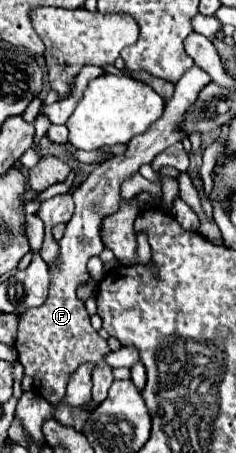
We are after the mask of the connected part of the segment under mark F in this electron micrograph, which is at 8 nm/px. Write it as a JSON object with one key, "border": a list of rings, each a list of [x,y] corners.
{"border":[[[196,63],[180,77],[176,83],[172,99],[164,103],[164,113],[150,129],[142,135],[136,135],[130,143],[124,155],[116,155],[114,159],[104,161],[102,165],[96,165],[88,179],[78,185],[78,189],[72,193],[76,211],[74,217],[68,221],[64,237],[60,239],[60,253],[58,259],[48,263],[50,265],[50,289],[48,297],[40,307],[26,309],[20,313],[20,325],[18,325],[18,339],[16,339],[16,349],[18,349],[18,361],[24,367],[24,373],[34,379],[34,391],[42,395],[50,405],[56,407],[53,416],[60,425],[72,427],[82,433],[92,409],[83,409],[82,406],[72,407],[65,401],[66,385],[72,373],[82,365],[82,363],[92,363],[94,370],[92,374],[92,398],[88,404],[98,407],[110,389],[110,383],[114,381],[110,365],[104,361],[104,357],[110,353],[110,347],[106,339],[102,339],[94,327],[90,325],[90,315],[84,307],[84,301],[78,299],[76,291],[80,285],[88,281],[88,269],[86,263],[90,257],[100,255],[104,249],[104,243],[100,239],[100,227],[102,221],[116,213],[120,207],[120,183],[138,173],[140,165],[152,163],[152,159],[162,153],[166,147],[182,141],[186,133],[182,131],[182,121],[190,105],[198,99],[202,87],[210,83],[210,75],[200,69]]]}

